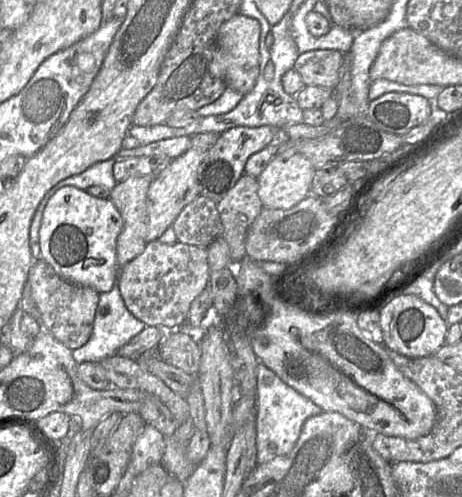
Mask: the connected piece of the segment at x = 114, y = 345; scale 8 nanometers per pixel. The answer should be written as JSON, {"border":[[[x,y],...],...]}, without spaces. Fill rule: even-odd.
{"border":[[[116,284],[111,291],[100,293],[91,337],[85,345],[73,350],[73,357],[78,364],[101,362],[117,354],[123,345],[144,330],[146,326],[144,322],[136,318],[126,307],[119,286]]]}

